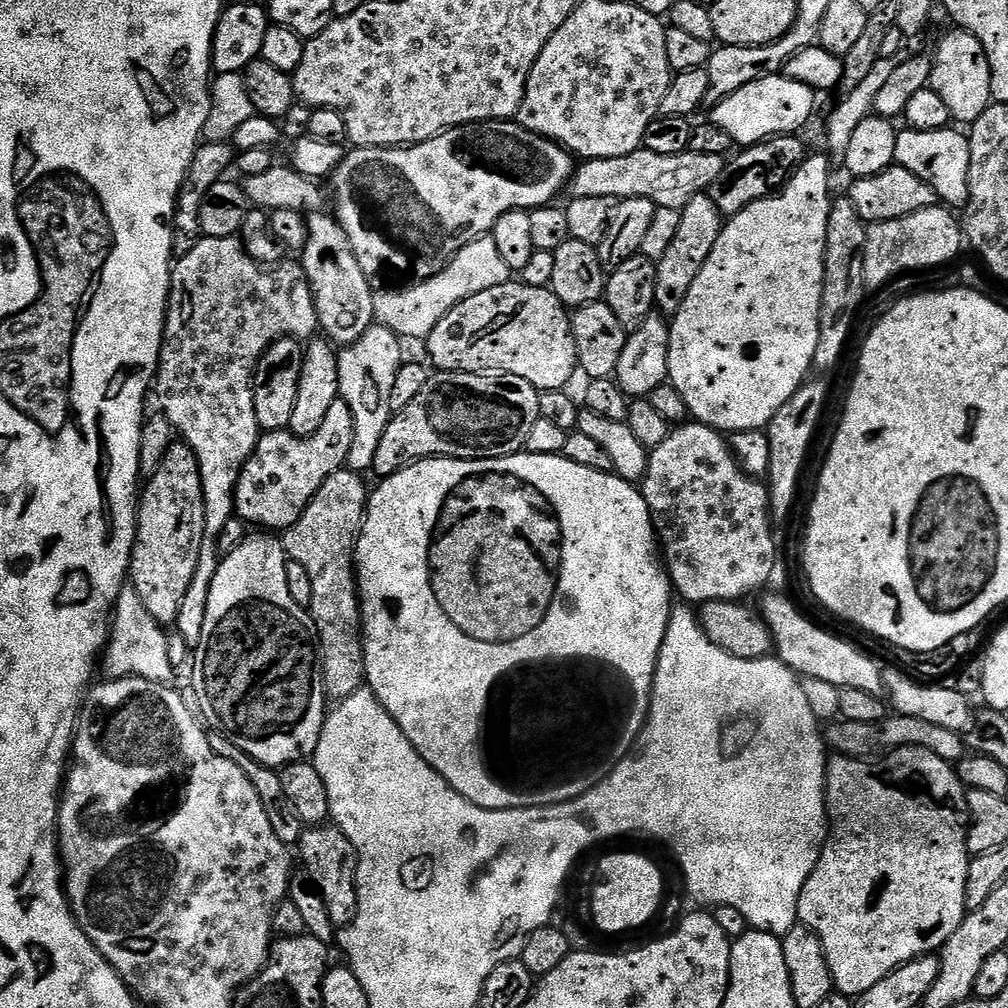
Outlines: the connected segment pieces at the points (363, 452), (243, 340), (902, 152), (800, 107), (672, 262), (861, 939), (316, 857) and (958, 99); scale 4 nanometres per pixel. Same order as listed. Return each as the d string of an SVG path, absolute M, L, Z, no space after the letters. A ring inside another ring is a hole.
M487 235L458 250L458 254L434 278L403 290L376 292L376 318L379 322L338 355L340 399L350 406L350 414L354 414L354 443L350 445L347 463L351 471L364 474L371 469L374 454L378 454L378 442L382 442L382 434L386 434L386 426L394 415L390 394L394 390L394 378L398 378L398 370L405 363L406 356L400 353L400 340L392 332L400 336L426 338L434 326L442 322L445 314L454 310L454 306L474 294L482 294L482 290L509 283L509 280L506 262L502 260L498 246L494 246L491 235ZM383 323L389 329L383 328Z
M204 236L194 250L183 253L175 261L172 270L172 293L168 296L168 317L164 320L164 345L160 351L160 366L154 381L154 396L160 399L159 411L172 423L179 439L189 444L198 458L202 474L202 494L206 510L206 526L202 554L198 558L198 570L182 610L178 610L174 628L190 646L202 638L202 625L206 622L206 602L210 598L210 582L221 562L221 553L216 551L216 540L222 534L228 520L234 516L236 483L259 442L262 429L254 414L254 390L252 378L262 354L276 340L291 336L301 342L315 337L318 332L316 307L312 291L303 267L299 263L281 263L279 266L265 266L256 263L244 250L243 240L210 238Z
M952 126L929 132L897 131L896 164L918 174L949 209L960 210L967 205L970 194L970 146L967 135L955 130L960 131Z
M777 74L767 76L758 82L750 82L750 86L742 86L730 98L720 100L718 106L711 109L711 123L722 126L726 134L730 134L733 145L747 146L760 144L773 136L786 136L799 133L800 127L812 116L816 108L817 93L802 82L794 82L788 76Z
M711 195L692 196L690 202L680 209L678 234L674 242L662 258L656 261L656 285L654 298L656 307L665 317L671 318L686 302L686 294L690 294L690 286L694 286L694 278L698 278L698 270L706 266L706 258L710 258L710 250L714 250L714 242L718 242L718 234L724 229L725 216L713 202Z
M897 748L879 762L833 755L826 764L824 790L830 825L828 839L824 842L824 849L820 851L818 866L814 866L810 878L806 878L806 886L802 886L802 894L798 898L798 920L810 930L814 930L814 934L818 934L822 950L826 950L826 962L830 966L833 989L839 995L855 998L870 990L870 986L878 986L878 982L885 980L901 964L909 964L919 956L939 953L950 934L954 934L962 926L966 915L966 874L970 859L968 797L957 769L949 761L938 758L938 754L930 754L930 750L925 748Z
M308 826L300 835L298 851L304 859L303 871L320 891L322 902L326 902L330 922L337 926L352 924L358 910L358 890L356 889L356 851L350 838L346 838L342 829L335 826Z
M951 30L940 40L936 52L932 56L932 79L930 86L942 102L946 102L946 110L950 110L953 121L960 126L970 126L994 102L990 90L990 62L986 58L986 50L974 34L963 30Z

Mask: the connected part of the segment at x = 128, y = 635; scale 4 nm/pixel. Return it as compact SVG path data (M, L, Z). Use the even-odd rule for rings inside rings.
M131 586L120 589L120 597L116 599L116 607L110 621L108 642L102 653L104 676L109 680L121 680L127 676L146 678L150 682L168 684L174 669L170 666L170 658L166 654L169 633L154 618L146 606L142 606L142 598Z

